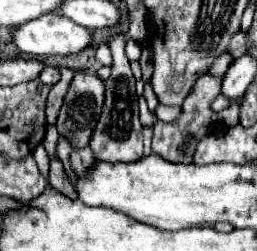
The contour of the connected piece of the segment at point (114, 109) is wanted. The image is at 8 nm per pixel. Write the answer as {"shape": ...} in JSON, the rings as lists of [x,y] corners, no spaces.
{"shape":[[[113,35],[107,41],[113,55],[113,73],[105,81],[105,105],[103,113],[93,129],[89,147],[93,149],[97,159],[107,161],[133,161],[143,157],[143,137],[141,137],[141,121],[137,111],[137,95],[135,95],[135,77],[129,67],[129,59],[125,55],[125,35]]]}

